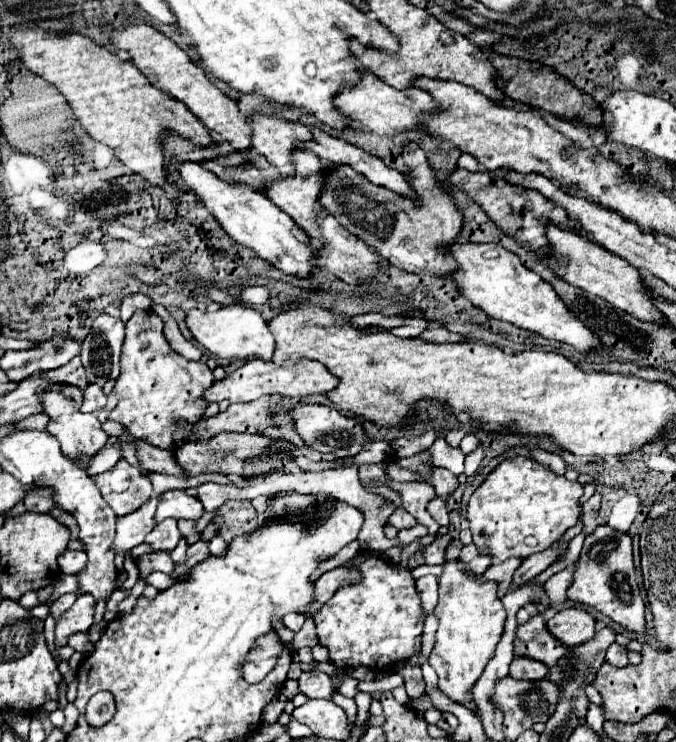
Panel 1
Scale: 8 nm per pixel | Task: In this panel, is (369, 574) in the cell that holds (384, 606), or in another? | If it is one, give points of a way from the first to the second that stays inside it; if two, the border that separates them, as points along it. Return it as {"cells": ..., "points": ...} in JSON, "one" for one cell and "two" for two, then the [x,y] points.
{"cells":"one","points":[[380,590]]}

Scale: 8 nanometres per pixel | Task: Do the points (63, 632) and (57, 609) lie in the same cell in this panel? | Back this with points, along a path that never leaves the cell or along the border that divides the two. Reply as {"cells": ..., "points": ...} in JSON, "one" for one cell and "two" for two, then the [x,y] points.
{"cells":"two","points":[[56,620],[74,604],[79,593]]}

